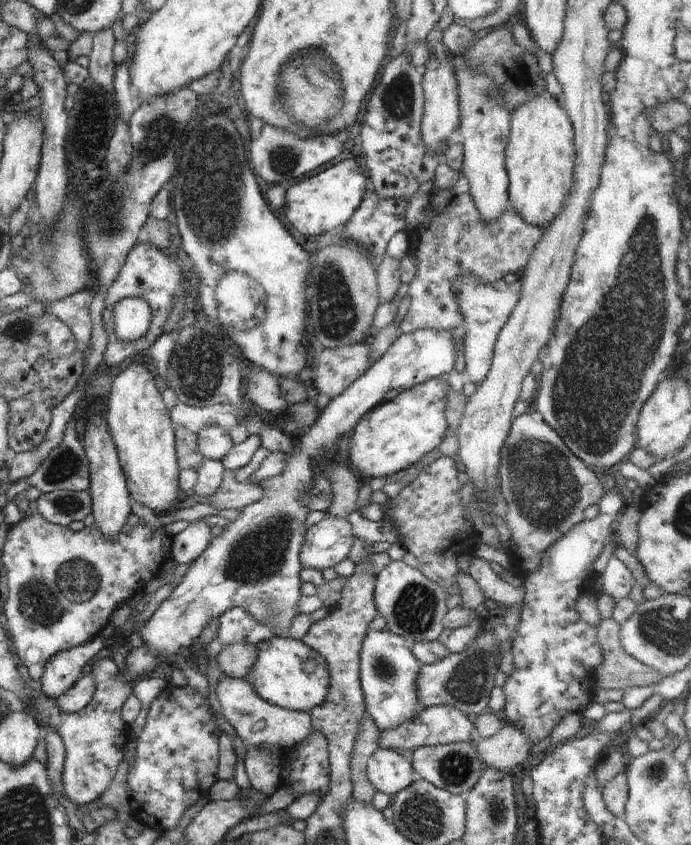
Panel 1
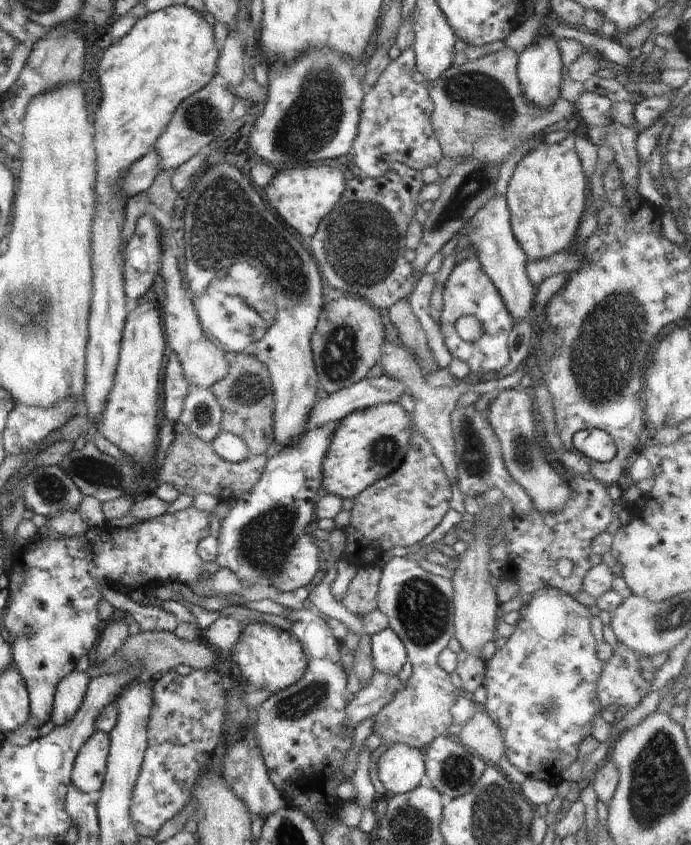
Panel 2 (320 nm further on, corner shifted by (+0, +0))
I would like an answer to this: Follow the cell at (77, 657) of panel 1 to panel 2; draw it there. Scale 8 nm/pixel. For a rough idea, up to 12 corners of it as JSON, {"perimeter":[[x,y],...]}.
{"perimeter":[[74,670],[56,685],[56,727],[78,712],[91,673]]}

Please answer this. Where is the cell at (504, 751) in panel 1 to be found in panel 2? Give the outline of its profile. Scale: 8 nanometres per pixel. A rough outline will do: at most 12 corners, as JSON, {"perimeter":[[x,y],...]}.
{"perimeter":[[483,709],[455,738],[488,764],[505,755],[501,730]]}

